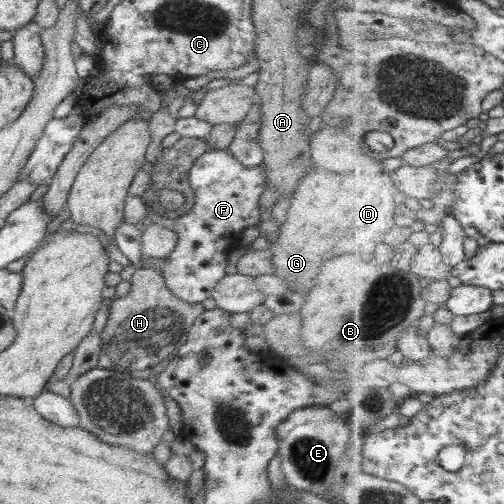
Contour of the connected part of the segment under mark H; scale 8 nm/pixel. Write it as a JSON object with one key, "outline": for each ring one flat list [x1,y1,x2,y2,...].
{"outline":[[139,268,128,282,131,287,127,294,110,300,106,323,100,332,101,348,97,366,141,379,157,375,162,371,165,362,185,343,192,322,204,309,201,303,189,304,179,300,170,290,167,290,157,268]]}

